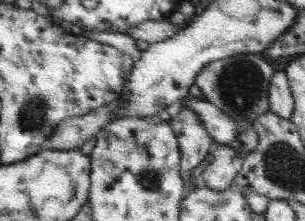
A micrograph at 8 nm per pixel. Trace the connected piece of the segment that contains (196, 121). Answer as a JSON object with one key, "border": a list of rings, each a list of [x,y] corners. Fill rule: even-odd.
{"border":[[[183,101],[181,104],[180,112],[171,118],[170,124],[178,135],[182,153],[180,176],[185,180],[185,193],[189,195],[198,187],[193,179],[193,171],[207,159],[214,139],[209,135],[200,115]]]}

